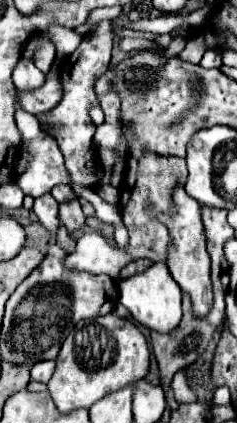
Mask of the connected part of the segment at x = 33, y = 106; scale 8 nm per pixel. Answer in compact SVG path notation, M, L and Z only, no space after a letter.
M49 72L45 84L35 90L19 90L19 104L29 114L49 112L53 106L57 106L59 100L61 100L61 80L57 80L57 72Z

